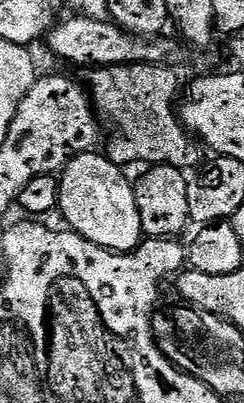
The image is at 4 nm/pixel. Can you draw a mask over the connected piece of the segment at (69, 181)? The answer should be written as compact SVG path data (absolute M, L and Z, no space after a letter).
M90 153L73 159L60 172L61 202L59 215L66 219L68 230L81 235L87 241L91 241L96 247L102 247L105 251L114 253L132 253L142 246L143 236L141 222L139 221L139 205L137 204L137 192L134 184L129 184L126 172L109 160L108 154Z

